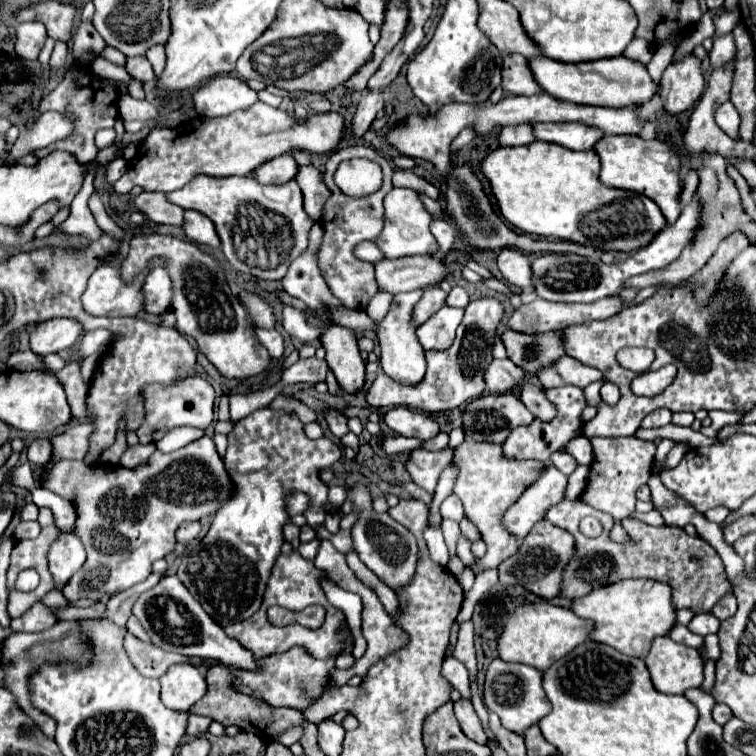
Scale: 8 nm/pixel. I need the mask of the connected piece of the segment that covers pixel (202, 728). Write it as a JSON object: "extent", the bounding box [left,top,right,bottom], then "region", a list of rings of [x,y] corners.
{"extent":[186,714,212,738],"region":[[[192,714],[192,716],[188,718],[186,734],[188,734],[188,736],[194,736],[194,738],[198,738],[198,736],[206,734],[206,730],[208,730],[210,722],[212,722],[212,720],[208,720],[206,716],[194,716],[194,714]]]}

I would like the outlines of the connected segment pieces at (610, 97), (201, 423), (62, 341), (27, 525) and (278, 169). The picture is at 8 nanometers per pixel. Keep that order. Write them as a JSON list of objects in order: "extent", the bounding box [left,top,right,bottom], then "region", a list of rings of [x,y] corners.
[{"extent":[528,56,656,108],"region":[[[534,56],[534,58],[528,58],[528,66],[532,70],[536,84],[542,88],[542,92],[558,100],[566,100],[574,104],[622,108],[622,106],[644,104],[656,94],[656,86],[648,76],[646,66],[642,66],[640,62],[628,60],[624,56],[602,58],[602,60],[592,60],[592,62],[578,62],[578,64]]]},{"extent":[136,376,214,444],"region":[[[190,376],[188,380],[176,382],[174,386],[168,388],[148,386],[144,390],[144,396],[146,396],[146,420],[136,432],[140,444],[156,444],[168,430],[184,424],[206,430],[214,418],[214,388],[200,376]]]},{"extent":[30,318,84,356],"region":[[[50,318],[40,322],[30,334],[30,348],[34,354],[44,356],[60,352],[78,342],[84,334],[84,326],[72,318]]]},{"extent":[14,520,42,540],"region":[[[34,520],[34,522],[20,522],[14,534],[16,534],[18,540],[22,540],[22,538],[38,538],[40,528],[42,528],[42,526],[40,526],[36,520]]]},{"extent":[254,154,296,184],"region":[[[290,154],[276,156],[272,160],[262,162],[254,170],[254,178],[260,184],[284,184],[296,176],[296,160]]]}]

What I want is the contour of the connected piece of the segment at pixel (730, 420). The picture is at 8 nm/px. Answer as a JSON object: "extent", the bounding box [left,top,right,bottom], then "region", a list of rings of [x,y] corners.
{"extent":[701,410,744,438],"region":[[[712,410],[708,414],[712,418],[712,424],[709,427],[701,427],[701,432],[707,437],[717,438],[718,432],[724,428],[724,426],[740,426],[742,418],[744,418],[744,412],[740,410],[734,410],[734,412],[724,412],[724,410]]]}

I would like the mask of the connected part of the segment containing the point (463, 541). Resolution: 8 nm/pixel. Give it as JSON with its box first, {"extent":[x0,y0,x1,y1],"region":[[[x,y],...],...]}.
{"extent":[457,534,476,566],"region":[[[460,534],[460,538],[458,539],[457,555],[465,566],[471,566],[476,561],[471,552],[471,543],[463,534]]]}

